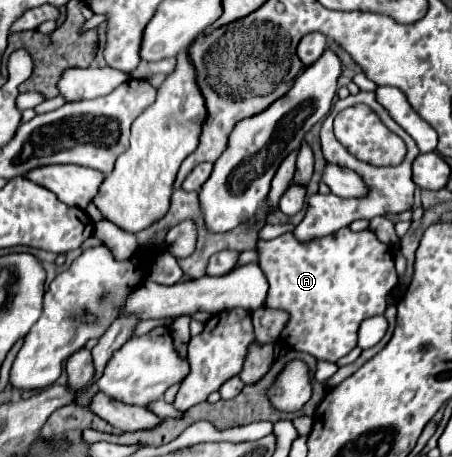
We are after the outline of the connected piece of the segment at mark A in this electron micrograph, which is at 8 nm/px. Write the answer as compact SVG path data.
M344 227L334 235L310 239L310 243L298 243L294 233L284 233L272 241L260 241L256 247L260 251L258 263L262 263L260 267L270 283L264 307L282 309L290 315L282 331L282 341L286 341L291 349L312 353L320 361L334 363L350 353L356 347L356 331L362 319L382 315L386 311L386 295L398 285L398 273L394 269L394 257L390 247L380 243L370 231L354 233Z

